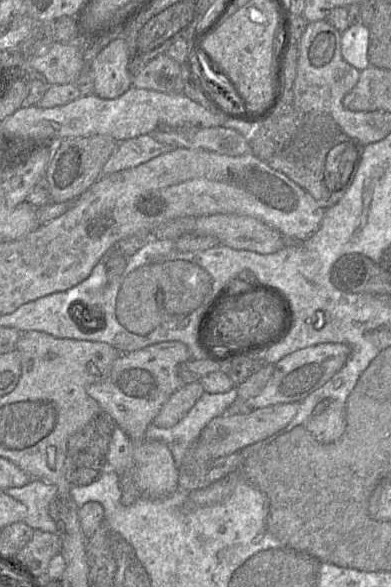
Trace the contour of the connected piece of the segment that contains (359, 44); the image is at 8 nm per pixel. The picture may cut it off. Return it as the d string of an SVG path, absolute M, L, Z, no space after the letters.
M353 23L342 33L342 54L344 58L361 71L369 67L368 57L369 25Z

